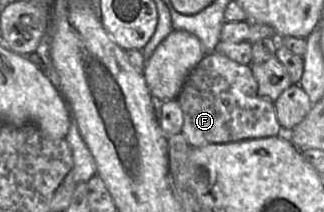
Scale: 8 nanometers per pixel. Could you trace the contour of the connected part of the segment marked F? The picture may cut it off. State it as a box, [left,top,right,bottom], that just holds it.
[176,52,287,147]

